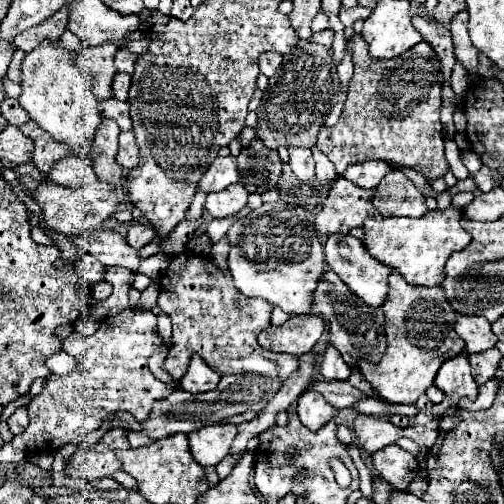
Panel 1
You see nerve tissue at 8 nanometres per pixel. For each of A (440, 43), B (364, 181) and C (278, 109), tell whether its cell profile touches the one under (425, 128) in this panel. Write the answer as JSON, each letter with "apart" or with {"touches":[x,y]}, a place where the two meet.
{"A":{"touches":[436,58]},"B":{"touches":[364,161]},"C":{"touches":[318,133]}}

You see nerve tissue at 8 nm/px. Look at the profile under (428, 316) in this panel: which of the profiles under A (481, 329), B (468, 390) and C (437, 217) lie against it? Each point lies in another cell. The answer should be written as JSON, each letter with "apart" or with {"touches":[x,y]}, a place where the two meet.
{"A":{"touches":[458,334]},"B":{"touches":[443,362]},"C":{"touches":[413,284]}}

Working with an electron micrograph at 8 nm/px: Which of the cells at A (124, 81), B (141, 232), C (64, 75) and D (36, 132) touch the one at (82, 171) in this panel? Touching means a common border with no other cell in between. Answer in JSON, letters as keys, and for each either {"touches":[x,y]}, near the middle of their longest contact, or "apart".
{"A":"apart","B":"apart","C":{"touches":[80,157]},"D":{"touches":[56,161]}}

